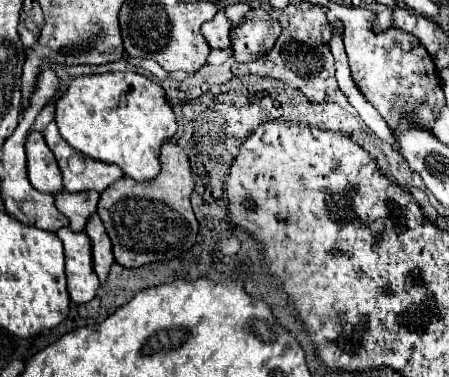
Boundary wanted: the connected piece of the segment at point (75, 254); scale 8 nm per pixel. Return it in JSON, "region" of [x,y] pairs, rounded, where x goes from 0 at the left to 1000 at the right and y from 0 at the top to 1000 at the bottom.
{"region":[[[138,602],[125,618],[143,645],[147,676],[147,735],[151,735],[151,777],[169,809],[196,804],[218,761],[223,745],[205,714],[205,650],[200,629],[183,618],[165,618],[156,602]]]}

